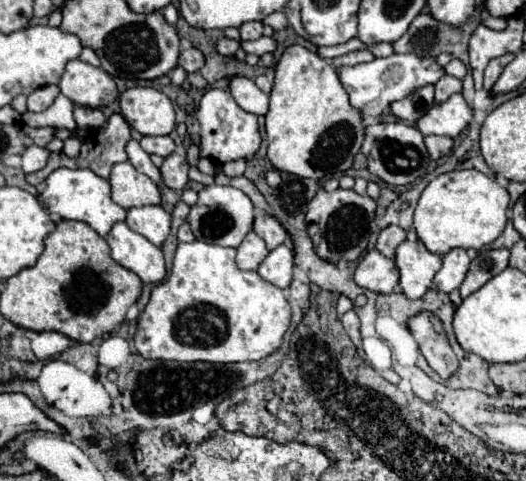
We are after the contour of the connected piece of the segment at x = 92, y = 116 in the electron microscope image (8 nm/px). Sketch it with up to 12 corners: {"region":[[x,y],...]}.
{"region":[[75,107],[79,127],[101,127],[101,109]]}

